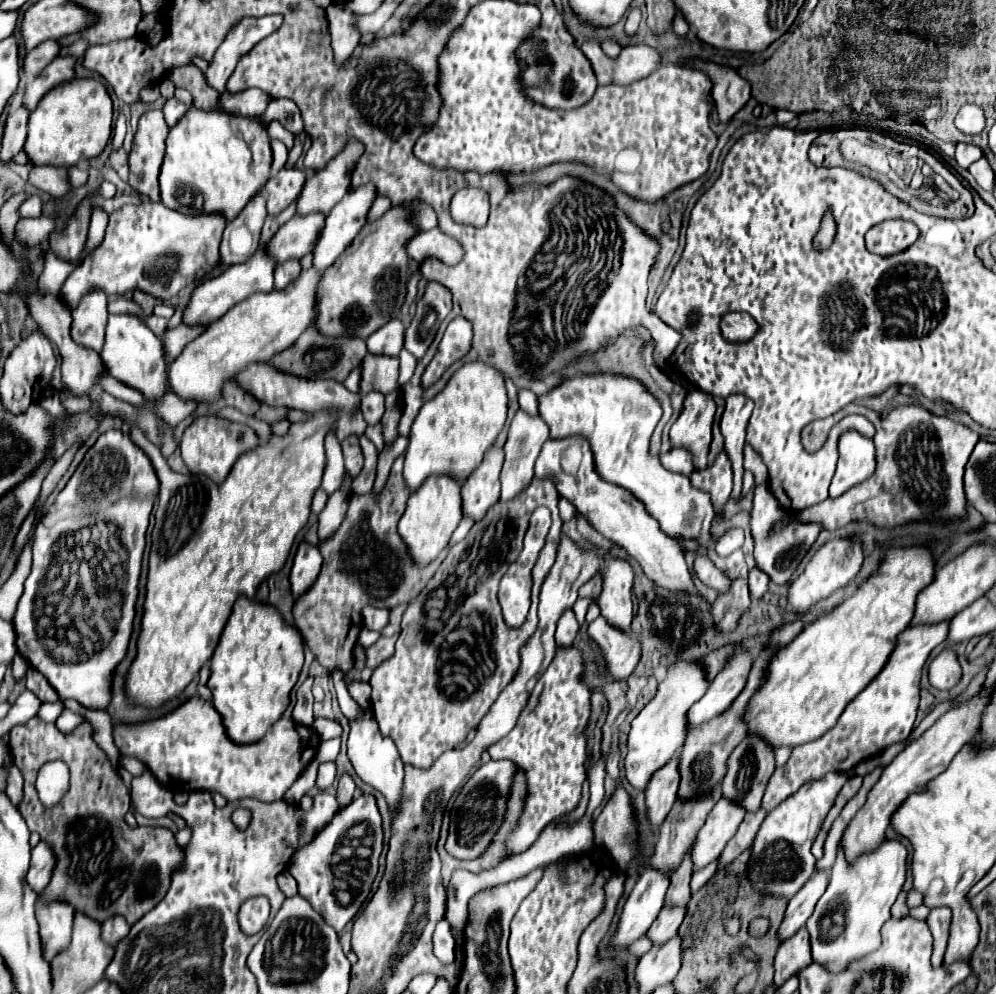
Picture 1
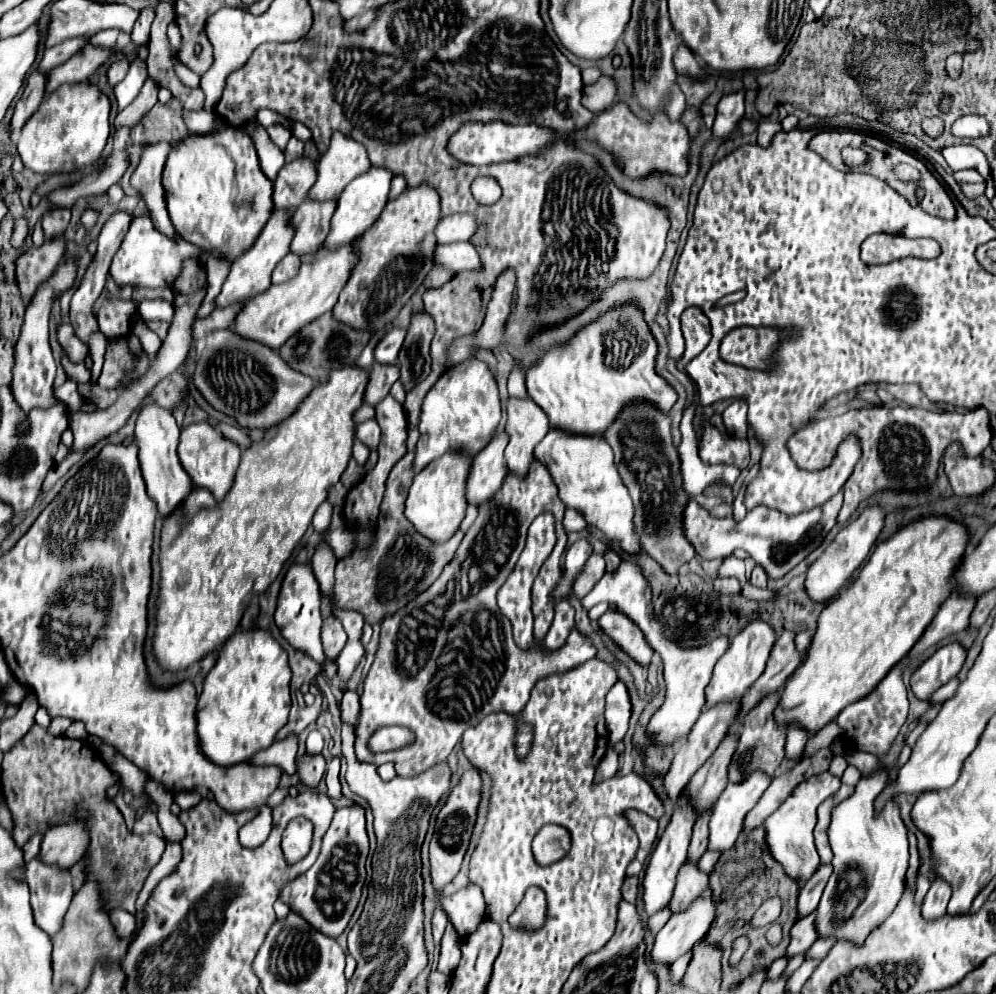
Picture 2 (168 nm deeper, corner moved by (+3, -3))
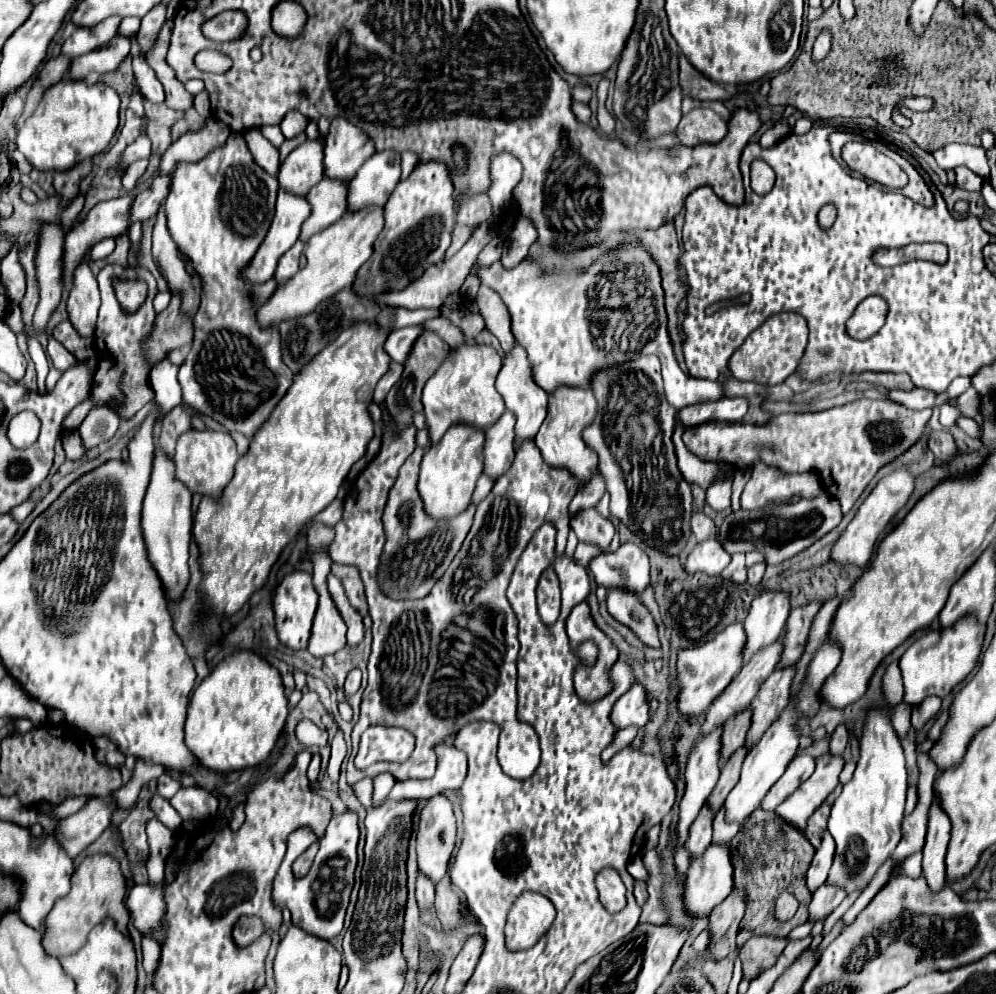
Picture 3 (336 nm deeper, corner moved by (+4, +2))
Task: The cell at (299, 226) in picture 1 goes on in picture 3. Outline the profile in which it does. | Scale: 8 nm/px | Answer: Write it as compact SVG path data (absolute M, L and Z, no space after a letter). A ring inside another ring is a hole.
M324 178L306 194L306 200L312 206L312 214L302 224L302 242L308 242L310 236L322 232L344 216L344 192L348 192L348 186L344 182Z

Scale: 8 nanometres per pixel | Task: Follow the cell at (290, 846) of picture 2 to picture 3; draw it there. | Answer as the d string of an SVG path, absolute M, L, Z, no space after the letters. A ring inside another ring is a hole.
M342 812L334 816L326 828L324 838L320 840L320 850L316 854L316 862L312 864L310 872L304 878L292 876L292 862L312 844L316 842L316 834L310 832L310 828L296 828L288 836L288 848L286 856L282 860L282 866L274 878L272 884L272 902L281 907L288 908L292 912L292 924L304 928L306 932L312 932L314 936L320 936L324 940L334 938L344 924L344 914L350 902L350 892L354 888L354 872L358 864L356 848L358 848L358 814L356 812Z

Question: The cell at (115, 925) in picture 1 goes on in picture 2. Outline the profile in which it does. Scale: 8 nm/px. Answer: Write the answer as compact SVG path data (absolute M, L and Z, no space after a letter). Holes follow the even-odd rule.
M113 909L109 915L111 915L111 921L113 921L119 937L129 937L135 931L135 915L133 913L125 913L125 909Z

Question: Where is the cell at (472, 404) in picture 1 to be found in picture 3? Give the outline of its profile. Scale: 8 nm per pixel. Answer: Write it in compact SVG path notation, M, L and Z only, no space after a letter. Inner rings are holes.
M470 342L450 352L444 364L426 382L422 394L430 444L438 444L444 432L454 424L470 424L478 430L486 430L502 416L504 400L494 388L494 380L500 372L500 366L502 360L492 346Z

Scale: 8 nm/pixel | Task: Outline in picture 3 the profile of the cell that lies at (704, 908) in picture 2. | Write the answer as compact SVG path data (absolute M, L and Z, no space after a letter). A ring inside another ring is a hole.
M710 844L706 848L704 856L700 856L700 860L692 860L692 864L690 864L690 870L688 870L688 876L684 882L684 894L682 894L684 912L692 920L708 918L710 912L718 904L722 904L722 900L726 900L730 892L732 892L732 864L730 864L728 844L722 844L722 846Z

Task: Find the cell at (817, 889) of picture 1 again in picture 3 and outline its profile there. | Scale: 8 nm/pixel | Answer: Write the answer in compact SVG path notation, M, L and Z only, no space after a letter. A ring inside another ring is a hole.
M826 832L822 846L816 850L814 860L810 864L810 870L808 870L808 890L810 892L816 892L826 882L828 870L832 866L832 856L834 856L834 840Z

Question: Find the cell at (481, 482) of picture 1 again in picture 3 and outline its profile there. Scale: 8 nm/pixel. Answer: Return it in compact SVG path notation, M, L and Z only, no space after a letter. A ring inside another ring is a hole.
M506 410L496 424L486 430L484 442L484 474L498 480L514 460L514 416Z

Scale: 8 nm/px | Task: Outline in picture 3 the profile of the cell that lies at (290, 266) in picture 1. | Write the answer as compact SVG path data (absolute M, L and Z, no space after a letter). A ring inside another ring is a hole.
M296 242L282 258L280 258L280 262L278 262L278 268L276 268L276 274L274 274L274 278L276 278L276 282L278 284L282 284L282 282L286 282L286 280L290 280L296 272L298 272L298 268L300 268L300 262L298 262L298 258L300 258L300 252L302 252L302 242Z

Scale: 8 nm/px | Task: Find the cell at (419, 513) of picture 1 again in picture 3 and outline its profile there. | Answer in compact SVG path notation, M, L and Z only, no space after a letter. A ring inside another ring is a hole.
M456 424L456 428L450 428L444 434L444 440L440 444L432 446L420 466L420 478L418 478L418 492L424 504L424 512L434 520L454 518L464 508L468 508L476 480L482 474L484 458L482 458L482 444L484 444L484 432L476 428L468 428L466 424Z

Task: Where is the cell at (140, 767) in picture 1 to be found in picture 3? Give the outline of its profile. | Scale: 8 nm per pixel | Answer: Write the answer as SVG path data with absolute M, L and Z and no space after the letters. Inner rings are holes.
M76 796L76 798L68 798L68 800L64 800L62 804L58 804L58 806L50 806L50 804L46 804L44 806L44 810L52 810L56 816L58 816L58 820L62 820L62 816L68 816L68 814L74 814L74 812L78 812L82 806L90 800L90 796Z

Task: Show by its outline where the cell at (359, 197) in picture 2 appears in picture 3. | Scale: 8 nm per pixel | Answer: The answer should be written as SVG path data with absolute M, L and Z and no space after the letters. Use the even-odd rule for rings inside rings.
M386 150L370 156L356 176L348 182L346 212L368 206L384 206L400 178L400 154Z

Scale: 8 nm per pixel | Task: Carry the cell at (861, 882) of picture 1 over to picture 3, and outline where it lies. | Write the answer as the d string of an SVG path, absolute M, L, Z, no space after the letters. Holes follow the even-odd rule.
M870 712L862 730L856 772L852 780L844 784L844 790L836 798L828 818L828 832L836 840L836 854L828 884L844 888L848 894L854 890L864 892L878 868L892 856L898 842L902 840L906 788L904 750L900 740L882 712Z

